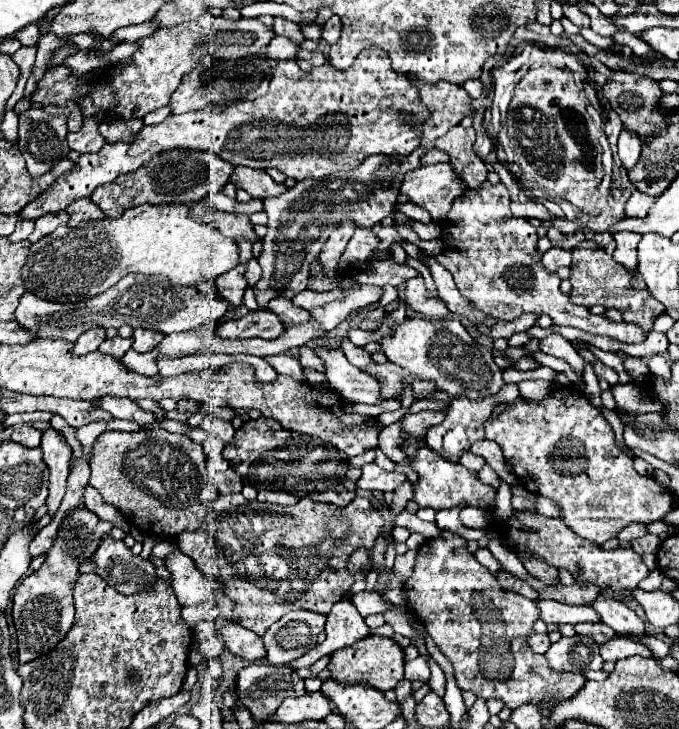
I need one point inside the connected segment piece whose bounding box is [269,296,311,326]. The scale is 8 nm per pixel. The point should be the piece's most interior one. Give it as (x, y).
(290, 314)

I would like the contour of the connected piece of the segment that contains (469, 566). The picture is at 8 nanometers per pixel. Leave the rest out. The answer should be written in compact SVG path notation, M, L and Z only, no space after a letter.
M443 530L441 540L427 540L417 552L413 576L403 584L403 592L405 592L407 608L413 612L415 620L425 626L435 646L453 664L455 682L461 690L469 690L475 696L481 696L485 700L499 698L509 708L515 710L517 706L529 702L551 706L559 700L571 698L585 684L581 674L555 672L547 666L545 656L531 652L527 644L527 636L533 632L535 620L539 620L537 602L519 596L517 592L503 590L499 582L491 578L491 572L487 572L487 568L483 568L471 556L471 552L465 550L463 538Z

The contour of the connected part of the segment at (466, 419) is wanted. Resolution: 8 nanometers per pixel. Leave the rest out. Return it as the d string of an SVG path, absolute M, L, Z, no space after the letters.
M507 384L501 388L501 392L497 394L497 398L485 398L485 400L479 400L479 402L471 402L467 396L459 396L455 398L451 404L449 404L449 410L447 410L447 416L441 424L435 424L431 428L427 428L425 432L425 440L427 440L427 446L433 448L435 452L439 452L443 458L451 460L451 462L457 462L459 456L471 448L473 442L477 440L483 440L485 438L485 432L483 432L483 420L487 420L493 412L493 408L497 404L503 404L503 402L515 402L517 398L521 398L521 392L519 392L519 386L517 384Z

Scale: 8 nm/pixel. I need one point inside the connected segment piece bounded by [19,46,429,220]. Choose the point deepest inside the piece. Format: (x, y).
(310, 124)

